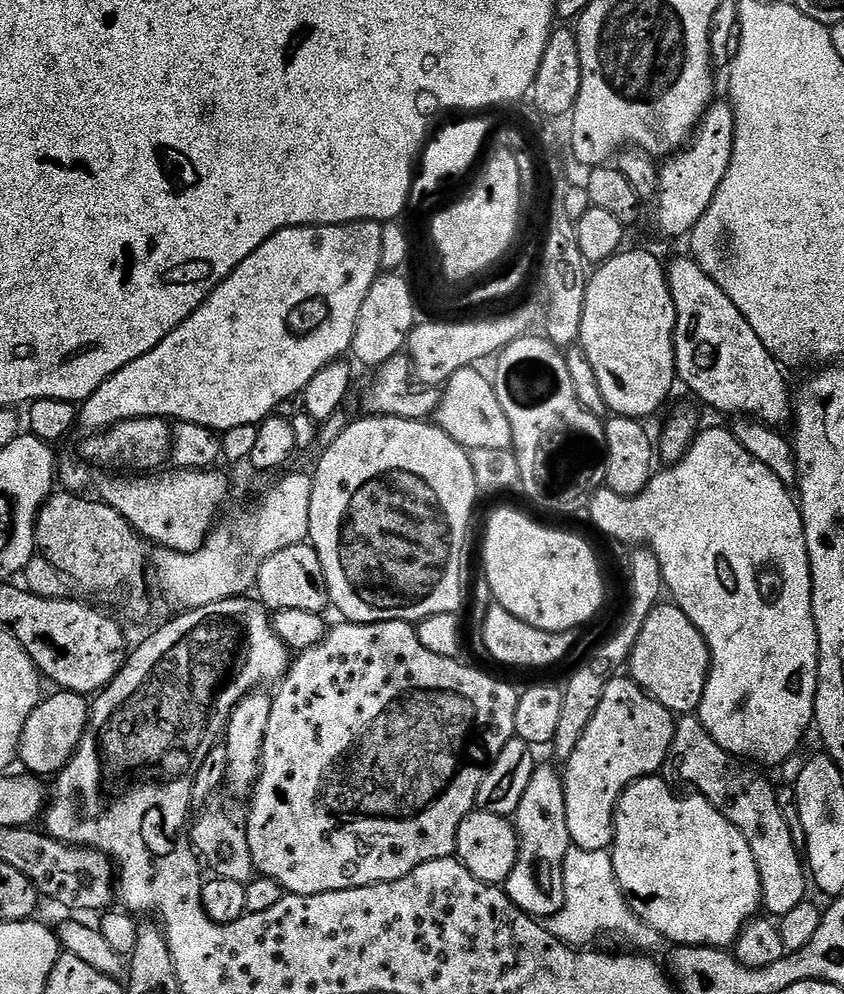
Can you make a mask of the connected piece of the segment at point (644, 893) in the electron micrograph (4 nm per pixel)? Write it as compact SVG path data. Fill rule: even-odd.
M659 775L644 776L641 780L635 780L625 788L620 795L620 802L616 805L616 826L612 837L612 861L614 862L614 874L630 910L648 928L653 928L661 938L668 940L672 946L687 946L690 948L723 948L735 945L740 932L761 911L760 903L760 879L758 878L758 866L754 862L754 854L750 854L750 846L746 838L723 816L708 799L699 794L692 796L679 796L666 781L660 780Z

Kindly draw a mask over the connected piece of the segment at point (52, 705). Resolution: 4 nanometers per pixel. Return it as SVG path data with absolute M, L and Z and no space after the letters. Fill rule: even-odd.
M56 690L53 693L53 696L45 695L30 718L26 718L18 753L19 763L24 763L31 775L41 778L55 777L70 762L82 742L90 711L89 701L77 692Z

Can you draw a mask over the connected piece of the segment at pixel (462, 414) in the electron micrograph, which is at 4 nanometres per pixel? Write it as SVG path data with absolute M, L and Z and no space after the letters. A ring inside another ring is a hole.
M476 366L458 370L458 374L443 385L440 405L434 413L435 423L466 449L509 450L512 446L510 418L506 418L506 410L502 410L502 402L498 402L491 379L484 377L480 370Z

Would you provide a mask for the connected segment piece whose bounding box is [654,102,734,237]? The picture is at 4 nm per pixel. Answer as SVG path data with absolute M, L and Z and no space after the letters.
M713 102L700 119L700 125L692 139L678 152L673 152L659 165L660 189L656 191L656 220L664 236L684 236L691 233L693 226L706 214L726 170L730 170L730 158L734 154L734 110L731 103Z

